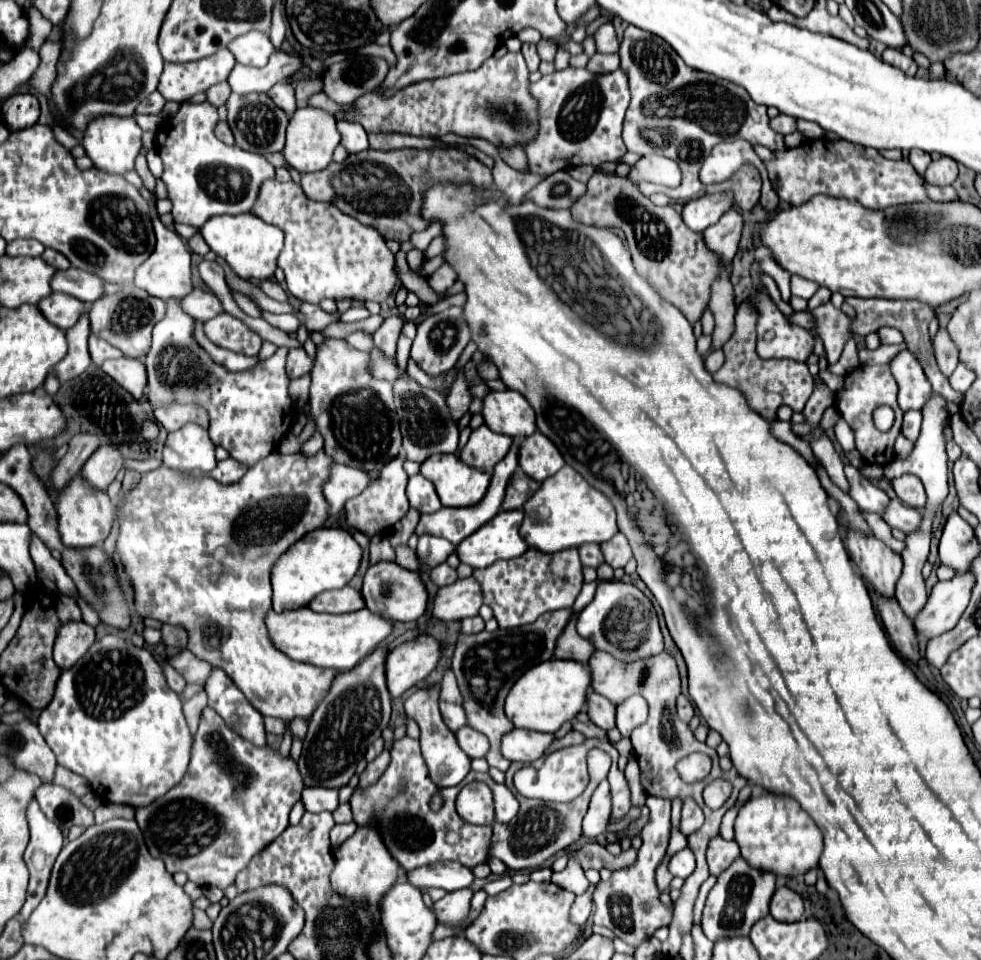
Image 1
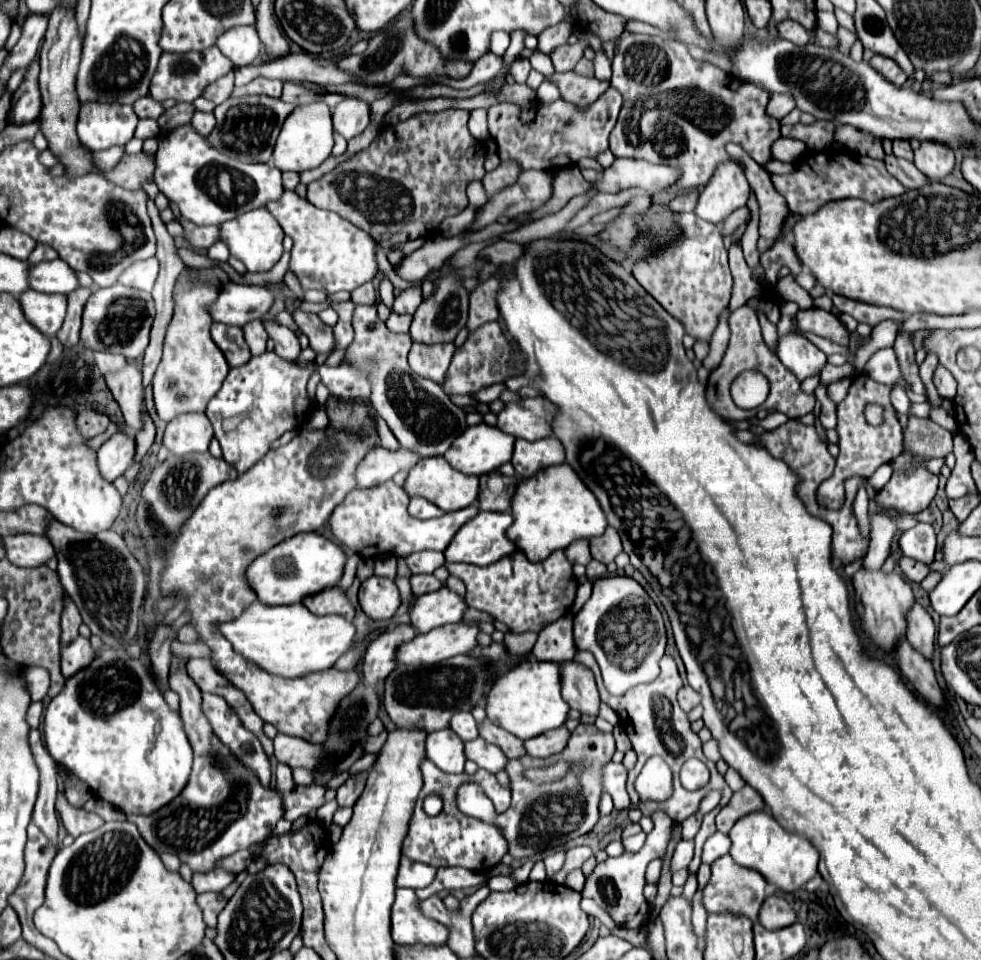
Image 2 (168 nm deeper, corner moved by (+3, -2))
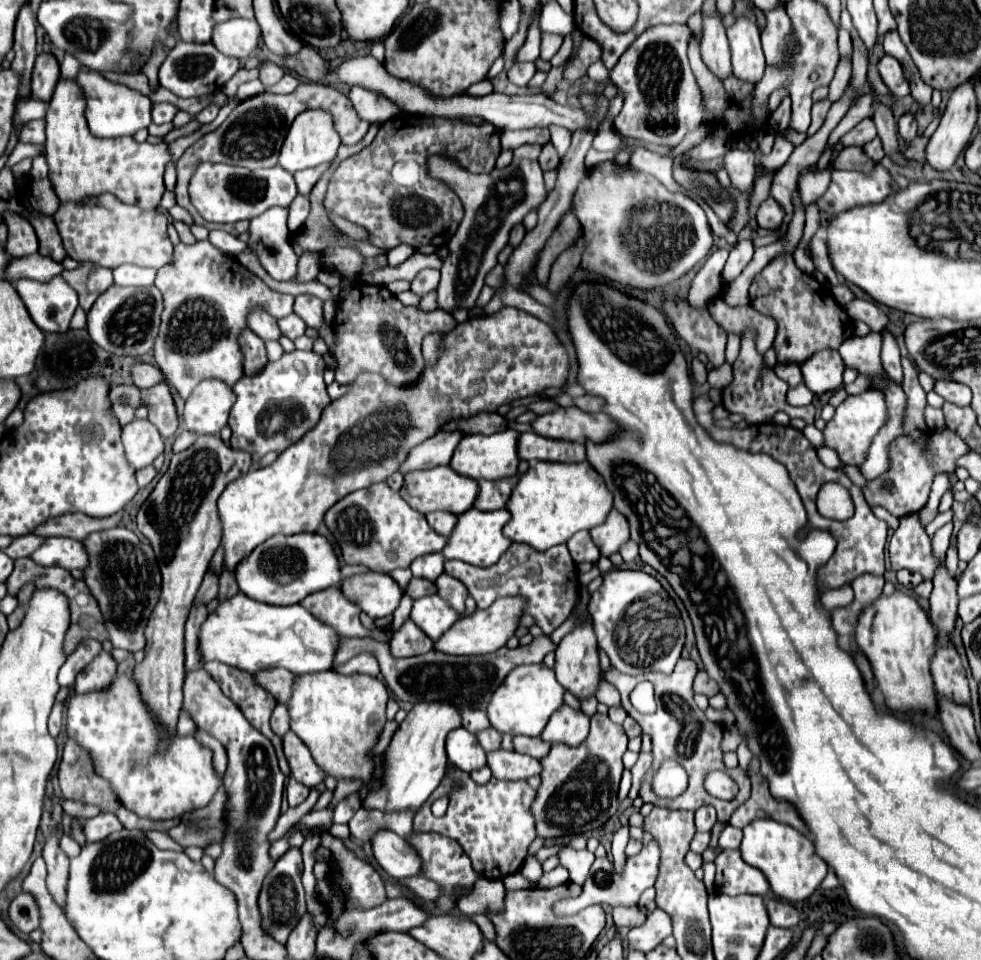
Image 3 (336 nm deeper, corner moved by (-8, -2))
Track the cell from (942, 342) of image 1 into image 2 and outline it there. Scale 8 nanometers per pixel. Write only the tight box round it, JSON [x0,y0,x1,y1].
[933,365,957,399]

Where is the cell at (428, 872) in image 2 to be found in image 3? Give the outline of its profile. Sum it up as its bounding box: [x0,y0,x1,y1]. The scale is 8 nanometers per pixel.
[372,831,420,879]

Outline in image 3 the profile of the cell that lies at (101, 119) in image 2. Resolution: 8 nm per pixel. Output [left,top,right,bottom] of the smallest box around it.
[74,69,152,137]

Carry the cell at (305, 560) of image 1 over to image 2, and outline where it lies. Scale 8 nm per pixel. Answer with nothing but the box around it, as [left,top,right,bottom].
[247,533,347,605]

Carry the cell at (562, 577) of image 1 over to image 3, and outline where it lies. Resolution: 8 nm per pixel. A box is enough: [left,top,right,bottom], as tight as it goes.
[444,543,580,635]

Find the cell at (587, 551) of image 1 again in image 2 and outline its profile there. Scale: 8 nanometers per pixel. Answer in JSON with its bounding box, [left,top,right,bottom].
[565,541,593,565]

